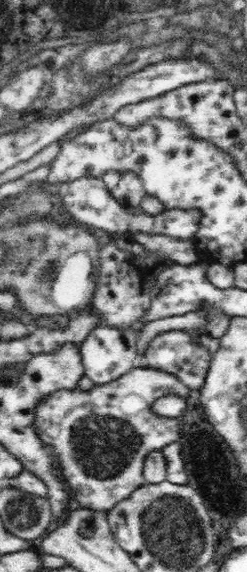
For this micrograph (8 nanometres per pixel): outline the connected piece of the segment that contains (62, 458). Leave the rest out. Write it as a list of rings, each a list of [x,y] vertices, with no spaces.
[[[138,364],[138,367],[121,375],[116,381],[104,385],[95,384],[89,391],[83,391],[79,387],[59,389],[36,404],[36,434],[40,436],[42,444],[52,450],[54,460],[58,462],[58,474],[81,508],[95,508],[96,511],[107,513],[113,505],[145,485],[142,471],[146,455],[179,442],[182,435],[180,421],[176,421],[177,418],[154,414],[152,403],[168,394],[188,397],[190,391],[191,388],[171,372]]]

